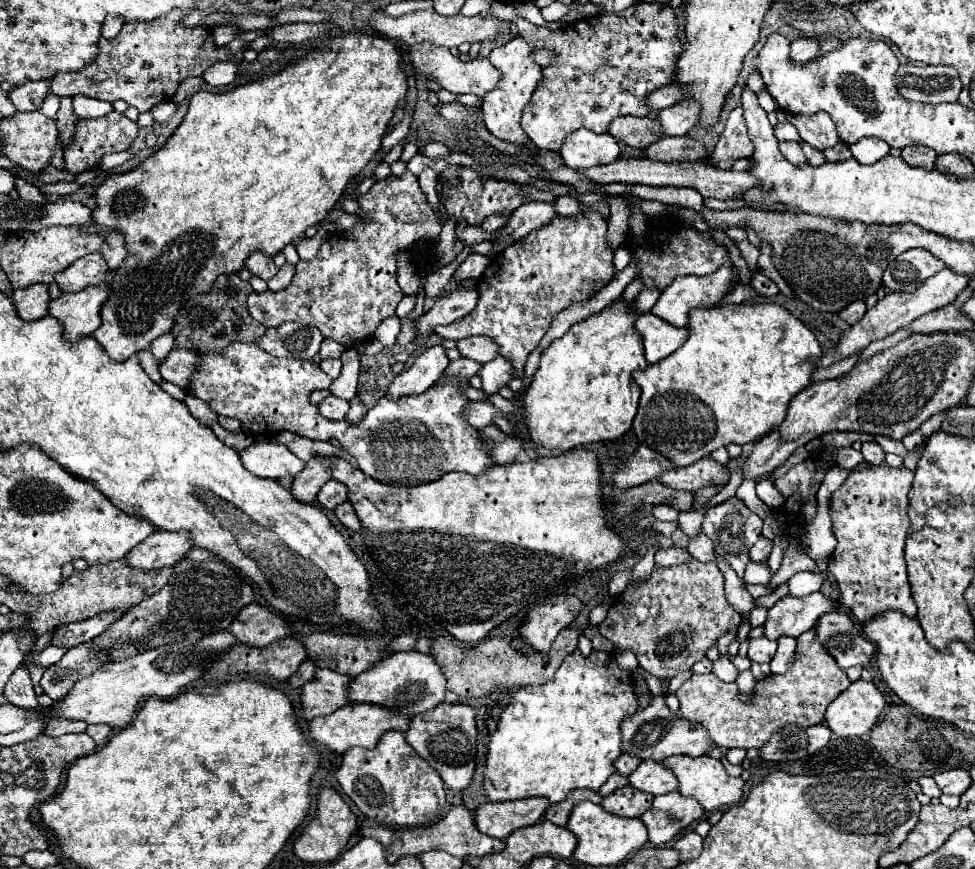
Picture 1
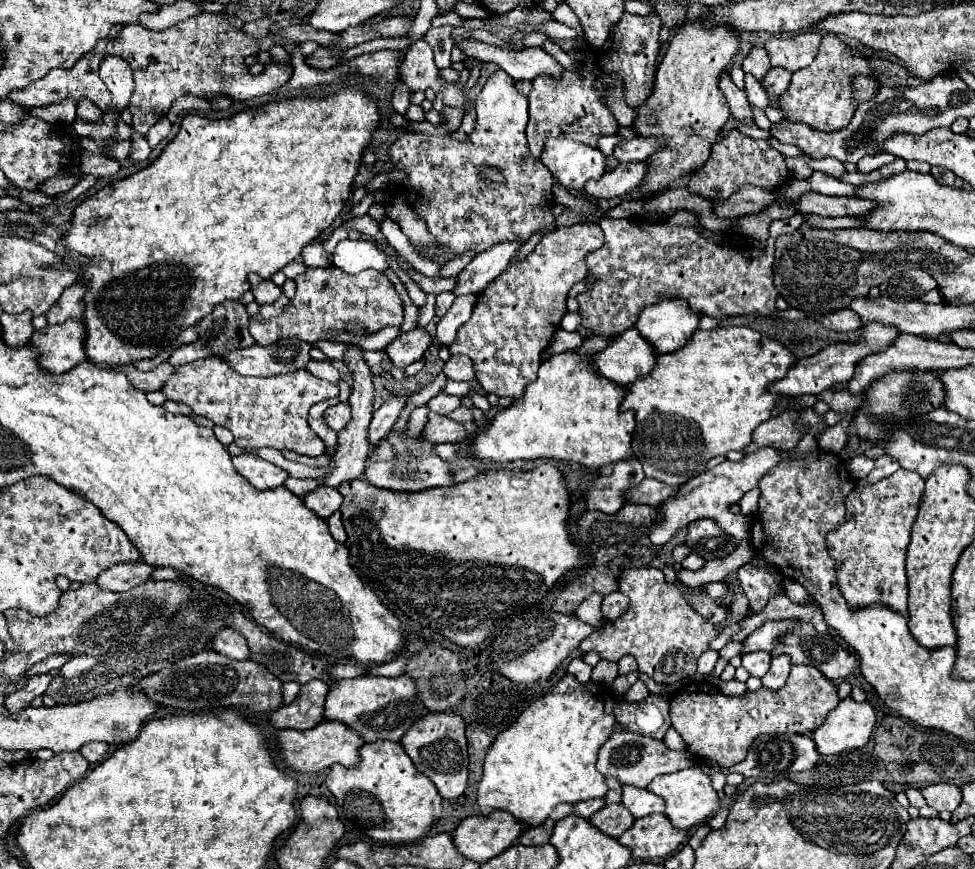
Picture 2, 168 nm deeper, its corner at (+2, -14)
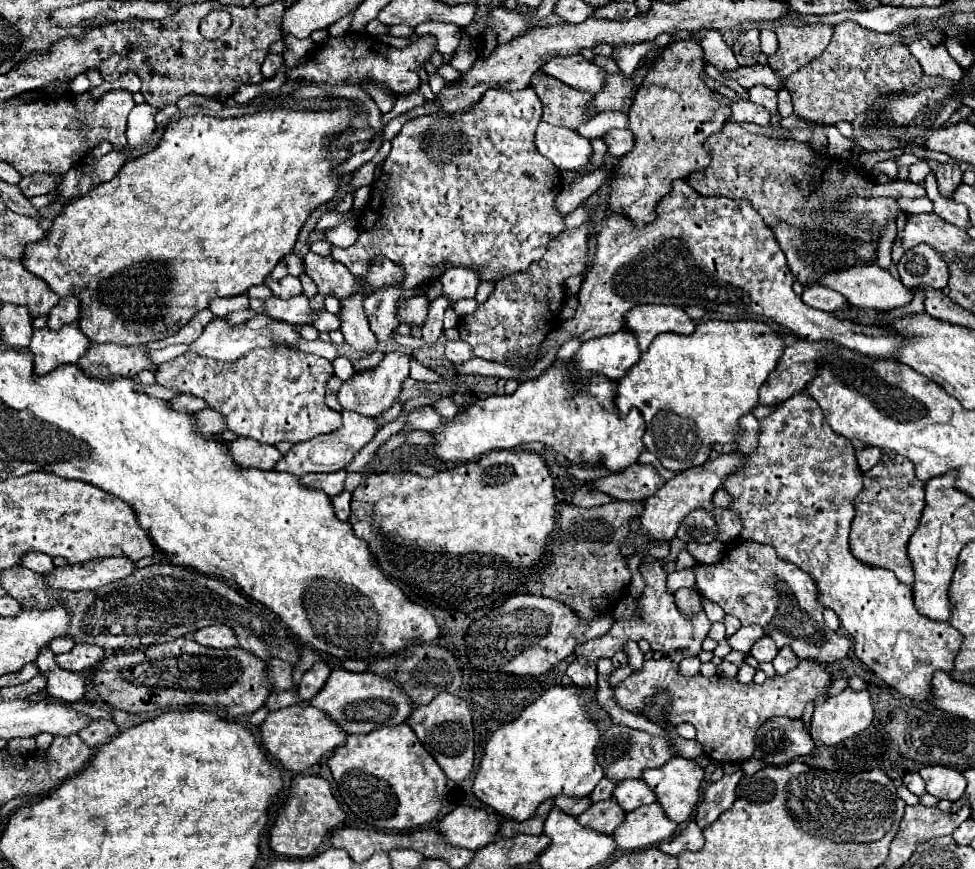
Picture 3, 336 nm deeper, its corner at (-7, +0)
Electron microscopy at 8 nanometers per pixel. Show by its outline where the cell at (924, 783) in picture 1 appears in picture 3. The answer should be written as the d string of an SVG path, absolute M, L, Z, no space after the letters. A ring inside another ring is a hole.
M908 772L904 778L902 778L902 782L904 782L904 786L912 792L912 794L916 794L916 796L922 796L926 790L924 790L924 780L920 778L920 774L918 772Z

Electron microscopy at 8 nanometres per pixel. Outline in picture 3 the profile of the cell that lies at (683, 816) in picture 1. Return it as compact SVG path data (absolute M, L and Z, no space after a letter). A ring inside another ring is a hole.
M648 804L628 812L612 836L622 850L642 850L672 838L676 828L676 822L664 818L660 804Z

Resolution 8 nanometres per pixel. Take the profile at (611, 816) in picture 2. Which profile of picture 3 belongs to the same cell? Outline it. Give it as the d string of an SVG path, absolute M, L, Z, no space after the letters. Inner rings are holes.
M610 798L610 800L604 800L604 802L592 804L580 816L576 816L576 820L584 828L596 830L600 834L612 834L616 830L616 826L622 822L624 814L626 812L620 810L620 806L616 806L616 802L612 802L612 798Z

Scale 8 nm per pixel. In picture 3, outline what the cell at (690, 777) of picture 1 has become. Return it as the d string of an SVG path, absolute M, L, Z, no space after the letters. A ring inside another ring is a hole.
M670 758L670 762L666 762L660 768L652 768L652 770L644 770L642 772L642 780L650 786L650 790L656 794L656 802L662 806L664 814L676 822L676 824L684 824L688 822L694 806L700 800L700 790L704 784L704 770L694 762L694 760L686 760L686 758Z

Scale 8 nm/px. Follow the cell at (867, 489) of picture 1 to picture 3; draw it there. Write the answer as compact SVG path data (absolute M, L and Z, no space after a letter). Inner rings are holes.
M892 456L880 460L872 470L864 472L864 488L854 498L854 522L850 530L850 548L858 560L870 566L888 568L904 584L914 584L914 570L908 560L908 540L924 508L924 484L914 478L912 462L908 458Z

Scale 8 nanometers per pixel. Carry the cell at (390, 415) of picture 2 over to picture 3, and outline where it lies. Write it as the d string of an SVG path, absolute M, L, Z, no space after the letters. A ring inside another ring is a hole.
M342 410L342 418L344 418L344 424L340 430L324 434L324 436L316 436L302 444L294 444L290 448L290 452L280 462L276 462L274 470L288 472L288 474L300 478L308 472L336 472L336 470L346 468L352 462L352 458L360 452L360 448L366 446L374 438L374 434L380 426L376 424L376 418L362 418L360 414L348 412L348 410Z

